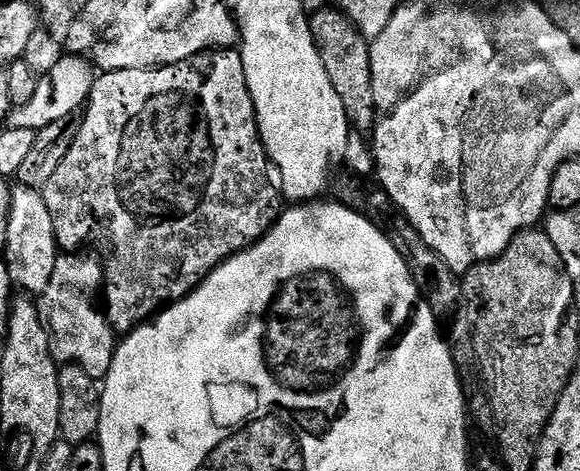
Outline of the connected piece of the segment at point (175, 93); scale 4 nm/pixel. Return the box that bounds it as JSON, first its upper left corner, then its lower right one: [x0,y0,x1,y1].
[41,50,279,337]

